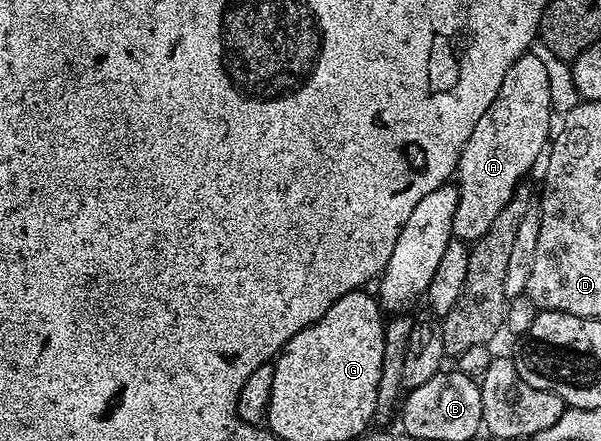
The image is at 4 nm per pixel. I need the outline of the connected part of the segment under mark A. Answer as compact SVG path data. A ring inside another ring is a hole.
M524 53L512 64L512 68L508 68L508 72L504 76L504 84L500 84L500 92L496 96L496 100L492 100L488 112L484 112L484 116L480 116L476 128L472 128L472 136L468 136L468 144L464 144L462 149L456 171L458 203L456 204L456 216L452 220L454 238L457 241L473 244L480 236L484 236L484 232L488 232L488 228L492 228L492 220L496 220L496 216L500 216L504 204L508 204L508 200L512 200L515 190L519 189L521 182L518 181L537 162L539 165L552 138L550 114L552 115L552 107L548 88L548 68L544 68L544 64L534 53Z

